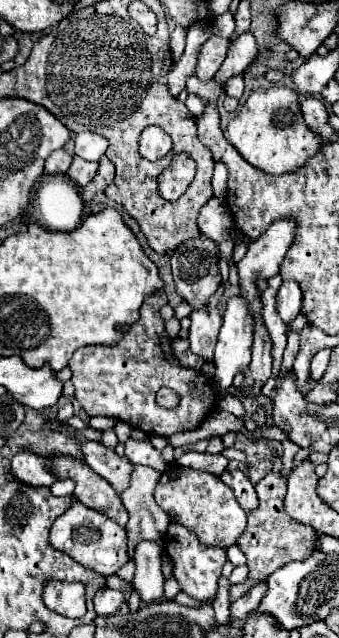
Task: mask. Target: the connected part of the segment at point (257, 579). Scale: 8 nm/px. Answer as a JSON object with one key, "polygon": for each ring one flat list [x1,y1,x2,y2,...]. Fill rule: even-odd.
{"polygon":[[273,455,272,458,275,466,273,467,273,471,267,473,255,485,255,491,257,491,257,497,259,497,259,507,247,515,247,529,245,529,245,533,237,541,239,549,247,557,249,575,247,575,247,579,245,579,243,585,233,585,231,587,231,599,241,597,253,585,263,583,277,567,281,567,285,563,291,563,291,561,303,561,305,557,309,557,309,555,313,555,317,551,317,547,315,547,317,531,313,531,313,529,309,529,309,527,293,521,283,511,283,497,285,497,285,491,287,491,287,481,279,475,281,457,277,459,277,455]]}

